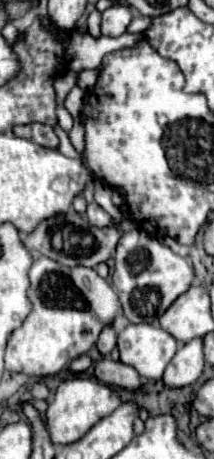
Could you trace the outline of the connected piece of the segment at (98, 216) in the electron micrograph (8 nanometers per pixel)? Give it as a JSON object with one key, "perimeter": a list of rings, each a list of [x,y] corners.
{"perimeter":[[[88,203],[88,209],[86,209],[86,217],[92,225],[96,227],[108,227],[110,225],[110,215],[98,205],[98,203]]]}

